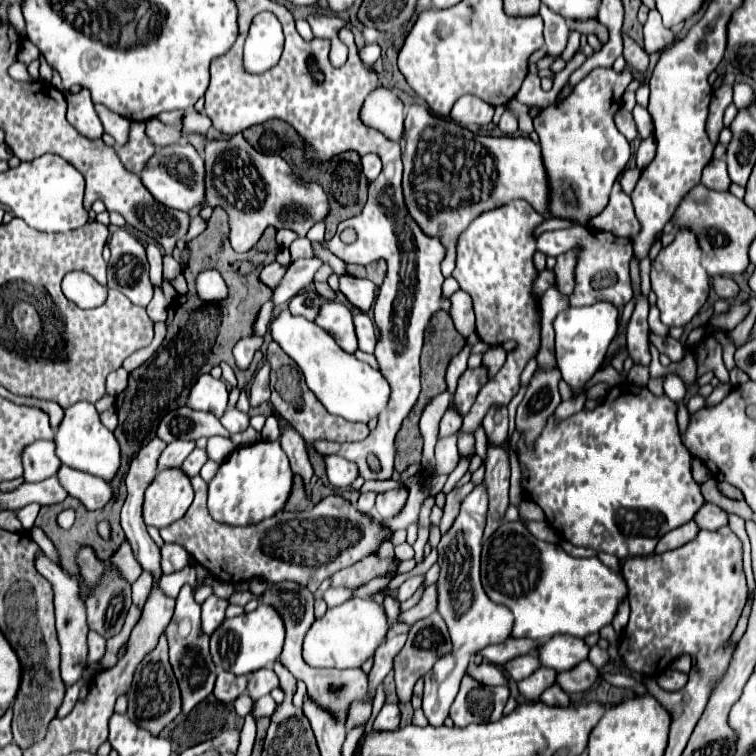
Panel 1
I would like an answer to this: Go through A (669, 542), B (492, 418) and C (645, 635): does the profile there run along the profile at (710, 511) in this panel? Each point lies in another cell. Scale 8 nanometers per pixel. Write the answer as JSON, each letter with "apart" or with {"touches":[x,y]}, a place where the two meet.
{"A":{"touches":[696,524]},"B":"apart","C":{"touches":[713,530]}}

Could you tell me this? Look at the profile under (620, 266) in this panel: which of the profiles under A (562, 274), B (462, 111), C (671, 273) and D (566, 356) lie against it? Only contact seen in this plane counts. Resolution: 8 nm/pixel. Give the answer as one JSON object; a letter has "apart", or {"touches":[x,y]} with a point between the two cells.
{"A":{"touches":[573,269]},"B":"apart","C":"apart","D":{"touches":[595,303]}}

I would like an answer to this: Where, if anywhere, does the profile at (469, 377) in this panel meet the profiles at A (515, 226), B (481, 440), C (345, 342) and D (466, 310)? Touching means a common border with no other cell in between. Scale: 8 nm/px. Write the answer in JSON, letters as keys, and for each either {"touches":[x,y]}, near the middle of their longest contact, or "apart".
{"A":{"touches":[470,408]},"B":"apart","C":"apart","D":"apart"}

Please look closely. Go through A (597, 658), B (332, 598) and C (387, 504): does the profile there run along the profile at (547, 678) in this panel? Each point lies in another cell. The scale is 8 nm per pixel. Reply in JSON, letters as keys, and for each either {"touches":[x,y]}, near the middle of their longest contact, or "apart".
{"A":"apart","B":"apart","C":"apart"}

